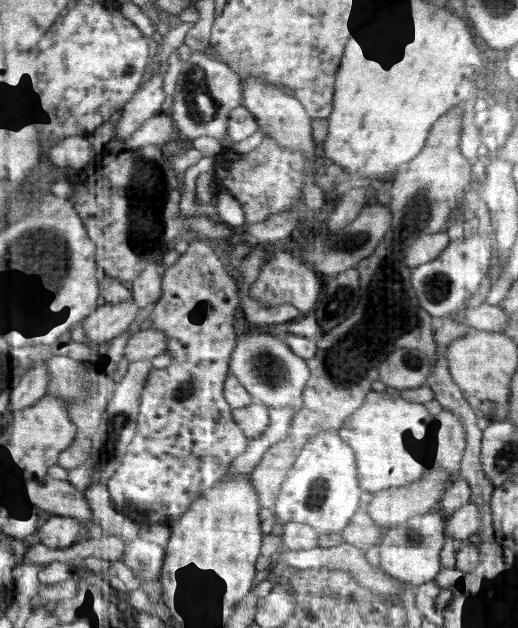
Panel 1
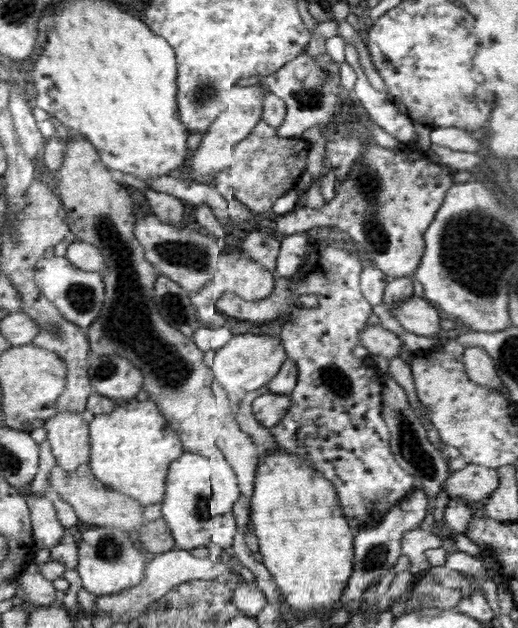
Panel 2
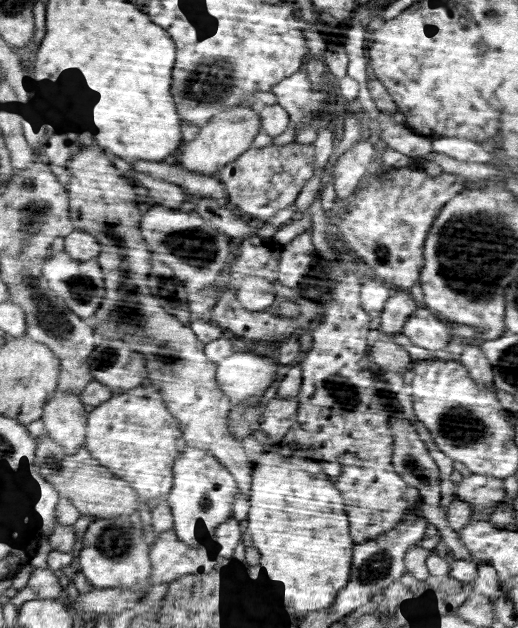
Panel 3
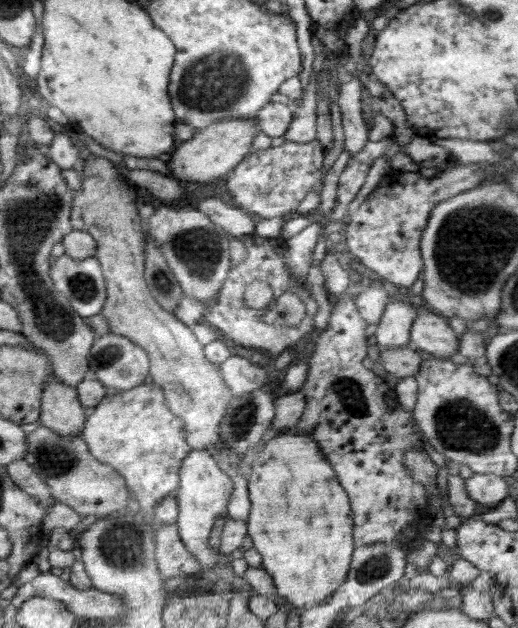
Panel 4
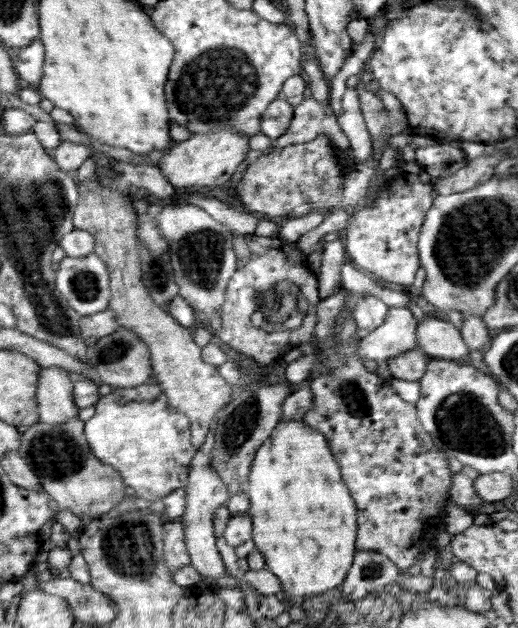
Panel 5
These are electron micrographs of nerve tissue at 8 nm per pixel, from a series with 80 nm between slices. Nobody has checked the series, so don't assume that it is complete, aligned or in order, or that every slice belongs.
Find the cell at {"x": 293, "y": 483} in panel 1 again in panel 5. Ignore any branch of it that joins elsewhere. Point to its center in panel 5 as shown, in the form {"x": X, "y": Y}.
{"x": 206, "y": 491}

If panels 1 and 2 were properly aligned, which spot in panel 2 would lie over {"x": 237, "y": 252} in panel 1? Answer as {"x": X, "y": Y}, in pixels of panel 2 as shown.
{"x": 280, "y": 242}

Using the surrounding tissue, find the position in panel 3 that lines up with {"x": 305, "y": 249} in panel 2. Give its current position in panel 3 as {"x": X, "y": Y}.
{"x": 305, "y": 259}

